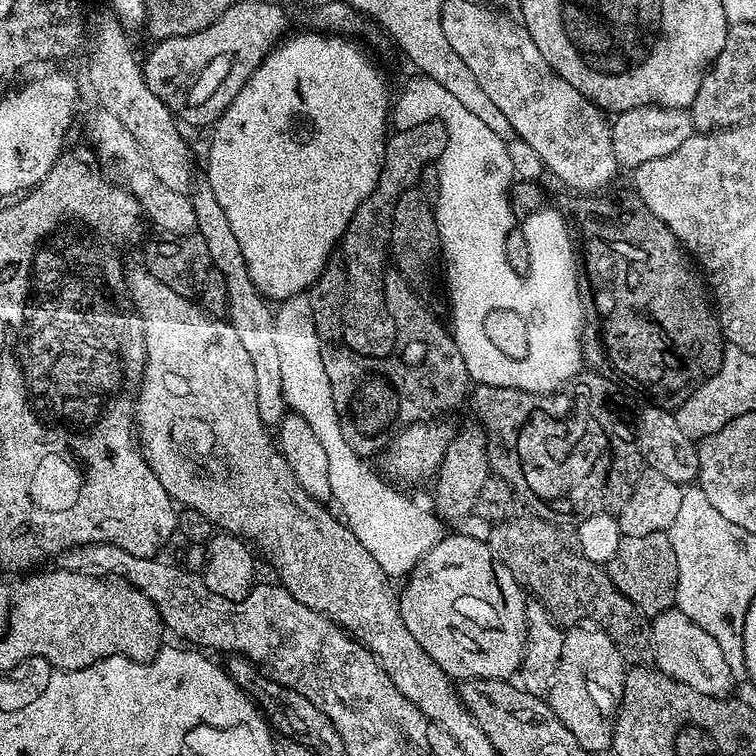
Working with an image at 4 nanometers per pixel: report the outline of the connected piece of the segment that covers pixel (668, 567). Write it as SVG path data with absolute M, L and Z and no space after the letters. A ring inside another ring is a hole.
M667 532L621 536L618 550L607 562L606 571L613 586L649 618L655 618L675 605L678 558L674 558L674 546Z

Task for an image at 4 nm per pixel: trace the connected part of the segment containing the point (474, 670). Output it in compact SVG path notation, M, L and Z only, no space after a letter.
M445 535L420 559L403 584L404 592L402 588L399 593L400 613L406 630L418 638L418 646L422 646L453 681L512 680L519 673L520 660L524 656L526 592L510 574L507 563L492 553L487 539Z

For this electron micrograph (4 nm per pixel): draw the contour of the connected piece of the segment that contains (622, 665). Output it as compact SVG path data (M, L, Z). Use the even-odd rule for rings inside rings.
M572 626L565 631L564 641L562 642L562 658L558 662L558 670L552 679L552 685L548 687L546 699L548 705L554 710L554 714L562 722L562 726L566 726L566 730L570 730L570 734L574 734L574 738L578 738L578 742L590 754L596 752L608 752L612 746L612 727L616 724L616 711L620 709L620 699L622 698L622 690L624 689L624 678L626 675L626 661L622 653L618 650L618 646L614 646L614 642L604 631L596 626Z

